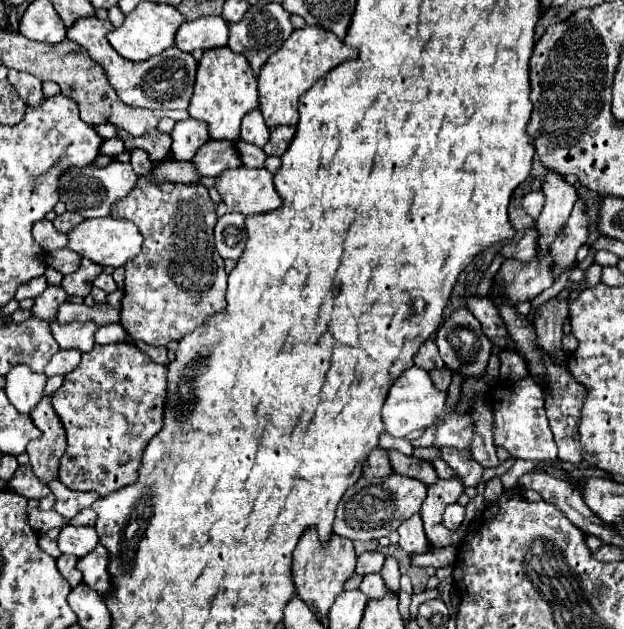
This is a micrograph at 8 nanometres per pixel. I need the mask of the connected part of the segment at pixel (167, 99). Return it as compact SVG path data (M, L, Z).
M97 17L89 19L77 19L69 29L67 37L81 47L89 51L89 55L103 65L109 83L115 87L117 95L131 107L143 107L143 109L187 109L189 99L193 95L193 83L195 83L195 69L197 61L191 57L191 53L185 53L177 47L169 47L163 51L163 55L155 55L155 59L147 59L143 63L131 63L123 59L107 41L107 33L114 26L109 20L104 21Z

